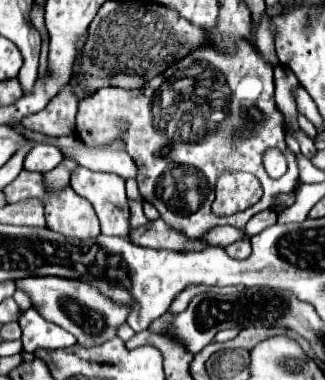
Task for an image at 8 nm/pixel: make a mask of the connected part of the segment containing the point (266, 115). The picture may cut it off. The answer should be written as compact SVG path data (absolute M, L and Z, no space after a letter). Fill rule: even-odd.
M245 41L241 43L239 53L235 55L225 55L223 51L219 53L219 49L215 47L199 47L189 57L169 67L165 73L151 79L139 91L127 91L119 87L98 90L94 95L80 100L76 115L76 132L79 139L89 147L107 147L113 141L121 141L125 145L125 151L133 157L137 165L137 185L141 197L159 211L161 219L169 227L181 231L193 241L203 241L205 235L219 225L245 227L255 213L271 207L273 197L277 193L293 191L299 177L297 159L285 145L283 115L275 105L271 67L259 57L255 47L249 47ZM121 121L127 125L127 129L117 129L117 123ZM269 147L279 147L289 161L289 169L281 179L271 179L263 169L263 153ZM225 169L251 171L263 183L263 197L237 215L217 217L211 209L199 207L209 207L213 203L215 179Z

